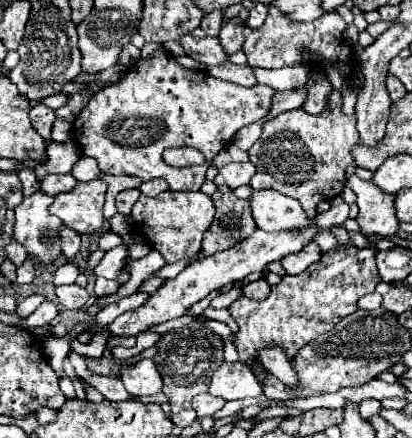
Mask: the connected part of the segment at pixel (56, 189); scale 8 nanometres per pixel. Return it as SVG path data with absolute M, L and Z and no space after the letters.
M71 173L65 175L45 175L41 179L41 191L45 191L47 195L57 195L63 191L71 191L75 187L77 179Z

